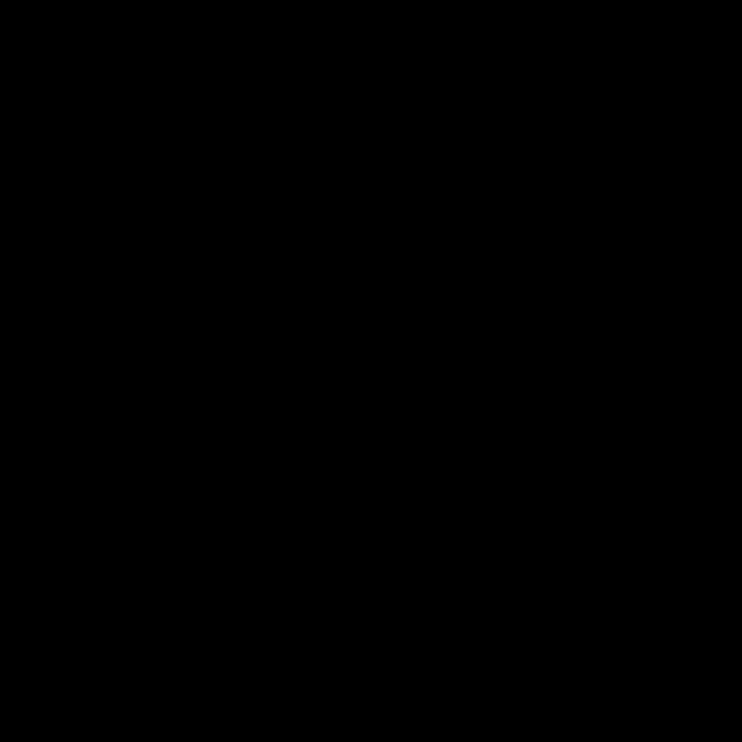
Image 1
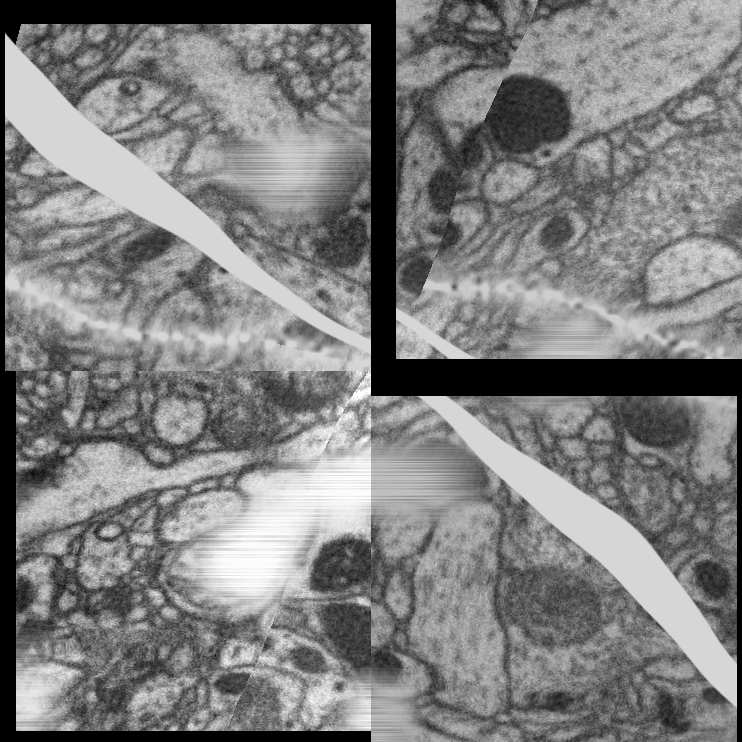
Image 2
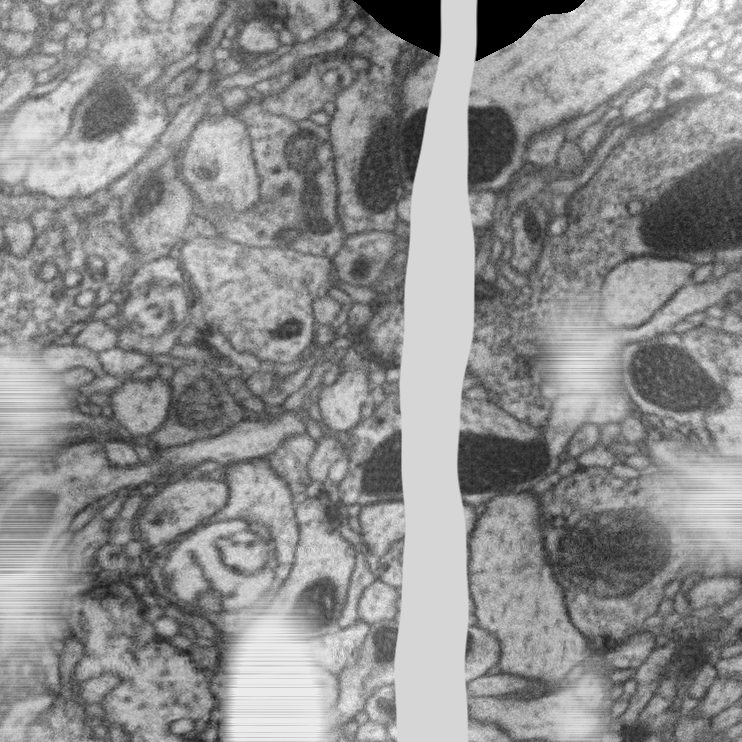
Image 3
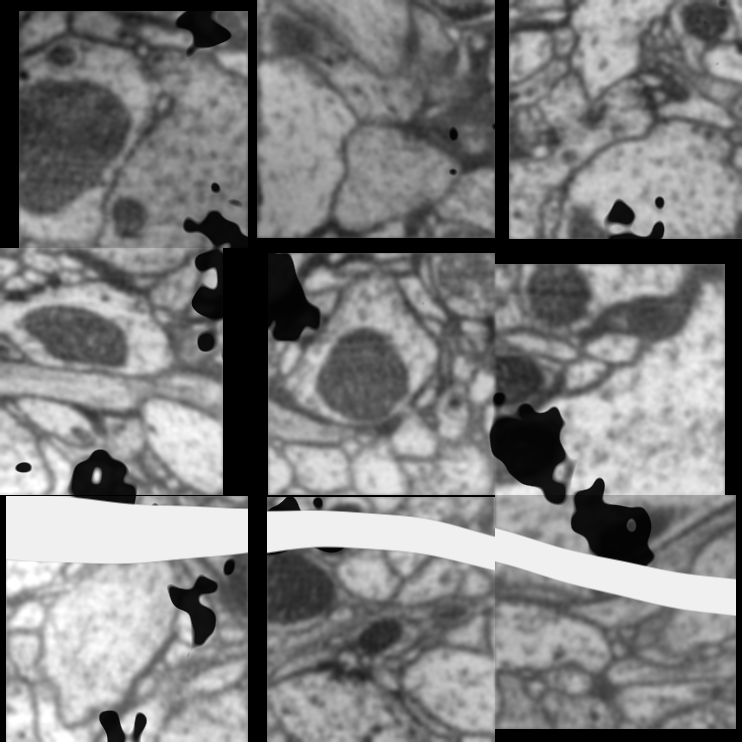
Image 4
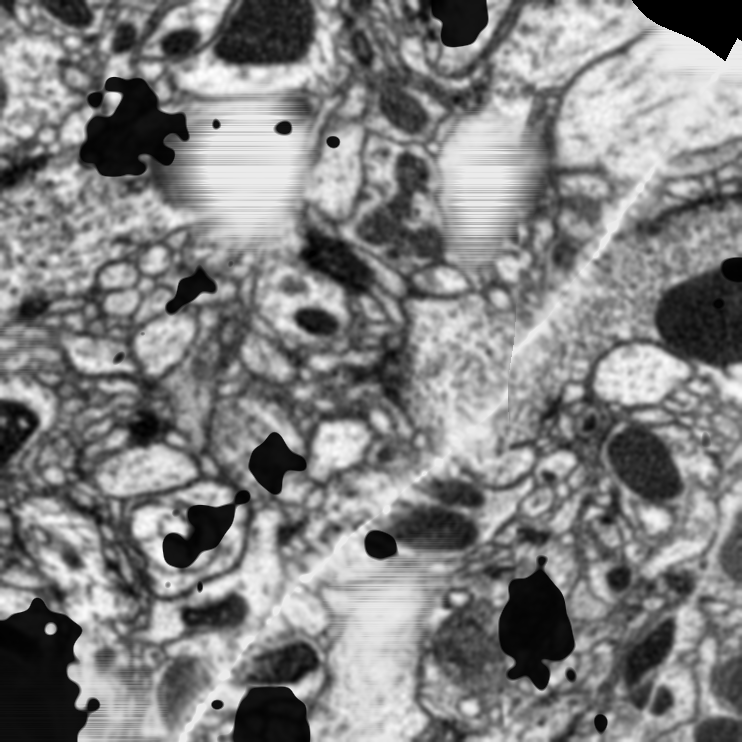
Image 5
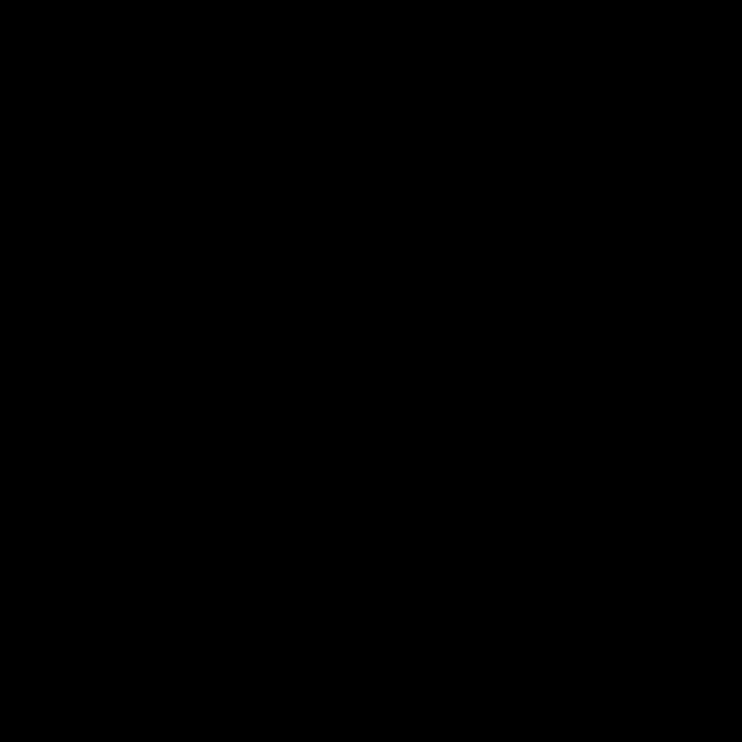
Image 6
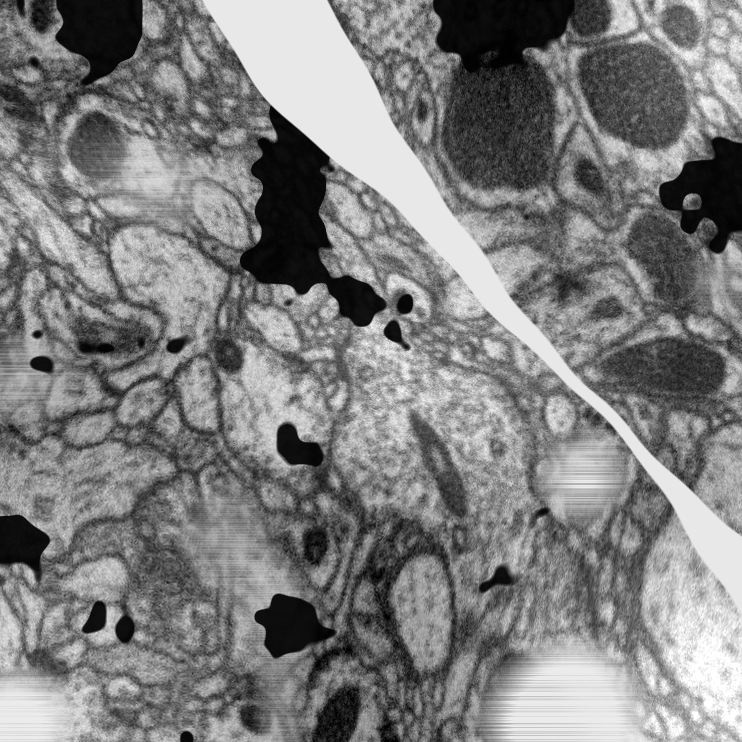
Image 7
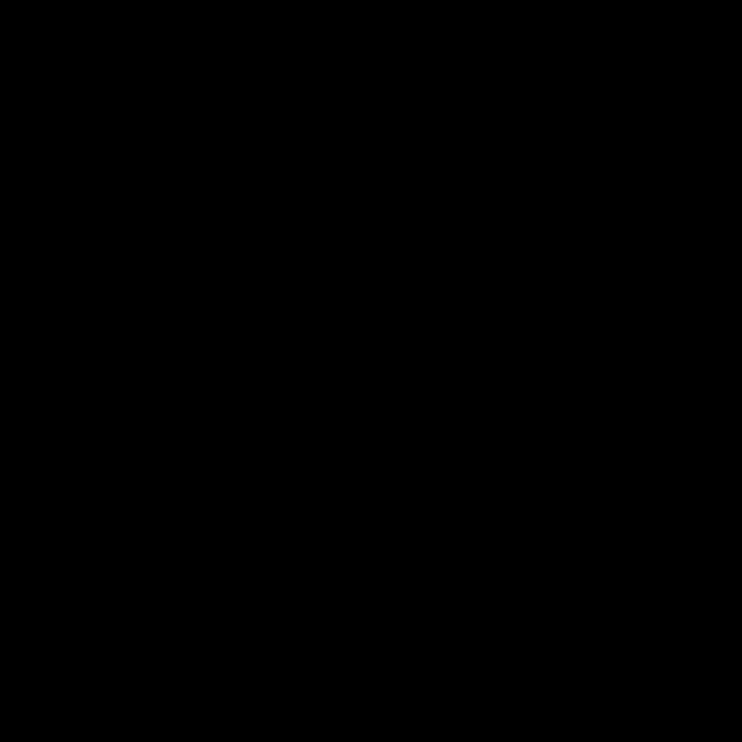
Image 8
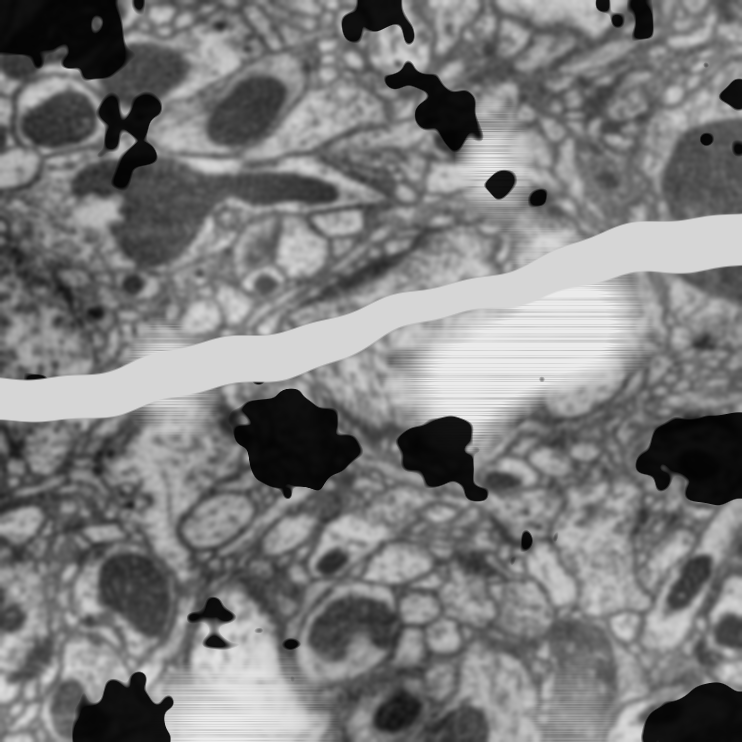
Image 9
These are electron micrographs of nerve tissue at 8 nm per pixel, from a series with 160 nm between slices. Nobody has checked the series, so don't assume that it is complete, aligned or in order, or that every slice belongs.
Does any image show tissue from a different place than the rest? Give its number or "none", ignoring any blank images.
4

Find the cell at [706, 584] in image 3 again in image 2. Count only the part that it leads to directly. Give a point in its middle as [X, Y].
[679, 670]

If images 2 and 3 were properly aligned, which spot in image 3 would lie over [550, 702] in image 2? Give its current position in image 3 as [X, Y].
[616, 642]

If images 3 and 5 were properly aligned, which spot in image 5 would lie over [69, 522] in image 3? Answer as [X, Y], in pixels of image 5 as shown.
[33, 446]

